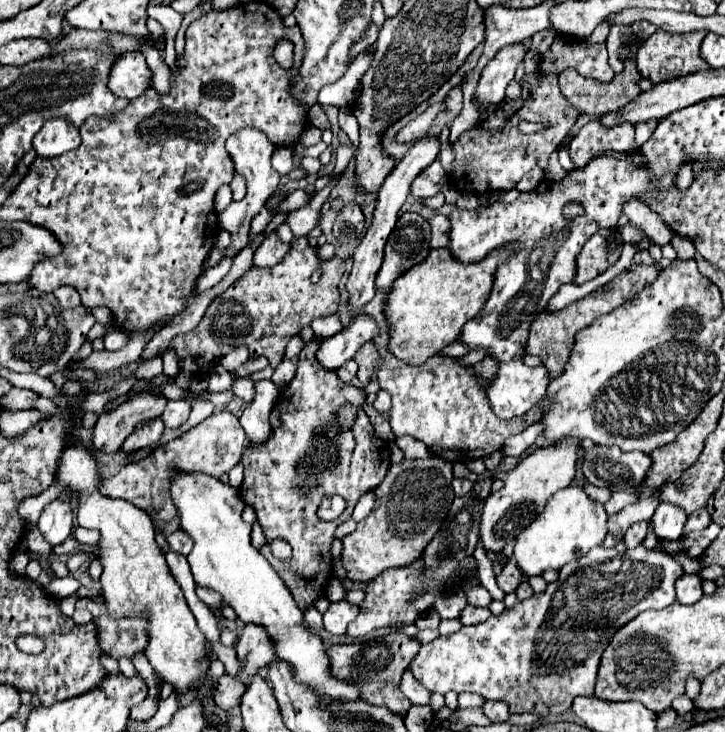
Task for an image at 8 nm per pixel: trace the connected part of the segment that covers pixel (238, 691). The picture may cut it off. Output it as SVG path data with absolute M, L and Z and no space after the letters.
M224 674L218 680L216 694L214 694L214 702L216 702L218 708L230 710L232 706L238 706L240 704L240 698L242 698L244 692L246 692L246 688L244 688L244 684L240 684L238 678L232 678L232 676Z

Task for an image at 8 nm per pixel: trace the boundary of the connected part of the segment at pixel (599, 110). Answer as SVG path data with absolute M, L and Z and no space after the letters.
M634 54L628 56L624 60L624 70L620 74L616 74L610 82L606 84L600 84L600 82L594 82L594 80L588 80L588 78L582 78L576 70L564 70L560 76L558 76L558 84L560 84L560 92L562 96L568 100L568 104L572 104L574 108L578 108L582 114L608 114L608 112L616 112L620 108L624 108L628 102L632 102L638 94L640 94L640 72L636 70L636 64L634 64Z

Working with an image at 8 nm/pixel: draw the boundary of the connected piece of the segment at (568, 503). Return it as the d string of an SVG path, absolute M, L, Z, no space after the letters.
M568 486L566 490L560 490L558 494L554 494L554 498L550 498L550 502L546 504L544 512L540 512L536 516L532 526L526 526L526 530L522 530L522 534L518 534L516 546L514 546L514 560L524 576L536 576L536 574L542 574L550 568L560 570L564 564L586 556L590 552L590 548L600 546L606 540L606 536L608 536L606 522L608 522L608 514L602 504L594 502L580 486Z

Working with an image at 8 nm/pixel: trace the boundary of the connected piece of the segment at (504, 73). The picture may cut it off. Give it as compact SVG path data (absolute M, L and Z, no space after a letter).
M522 42L514 46L502 48L484 68L480 76L480 84L476 90L476 98L480 106L490 106L492 102L502 102L504 90L508 82L514 78L516 68L524 62L526 56L526 46Z

